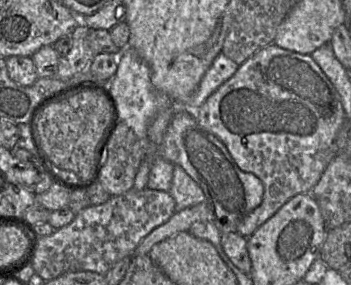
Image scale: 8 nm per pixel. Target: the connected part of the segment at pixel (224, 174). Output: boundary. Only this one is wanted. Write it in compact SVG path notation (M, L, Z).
M187 110L175 114L159 145L151 143L148 155L142 161L134 180L133 189L147 188L148 176L154 158L162 157L173 165L181 166L203 190L213 211L213 223L222 233L237 232L239 222L258 207L263 199L264 186L254 174L242 171L224 143L197 122L195 113Z

